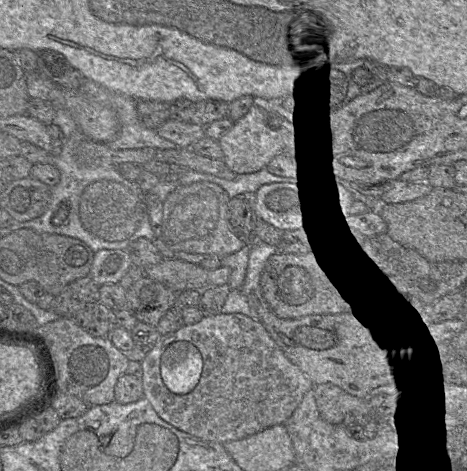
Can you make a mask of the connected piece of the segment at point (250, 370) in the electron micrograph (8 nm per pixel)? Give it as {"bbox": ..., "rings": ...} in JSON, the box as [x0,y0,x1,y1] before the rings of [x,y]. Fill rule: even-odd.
{"bbox":[141,313,314,443],"rings":[[[242,313],[205,316],[198,323],[161,335],[141,365],[143,396],[164,421],[202,440],[220,443],[284,424],[304,395],[314,387],[300,368],[286,357],[262,322]]]}

